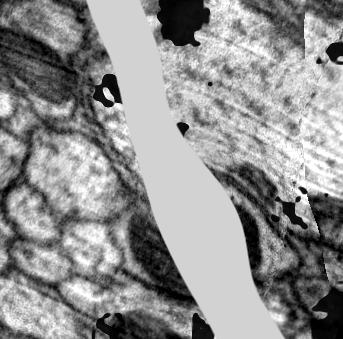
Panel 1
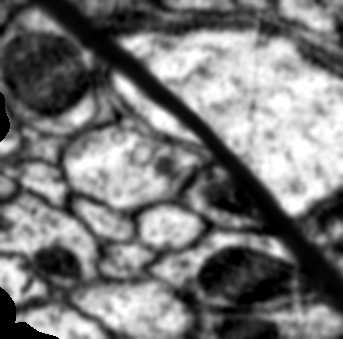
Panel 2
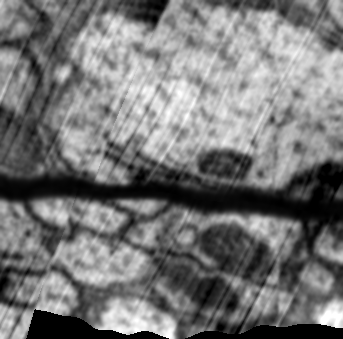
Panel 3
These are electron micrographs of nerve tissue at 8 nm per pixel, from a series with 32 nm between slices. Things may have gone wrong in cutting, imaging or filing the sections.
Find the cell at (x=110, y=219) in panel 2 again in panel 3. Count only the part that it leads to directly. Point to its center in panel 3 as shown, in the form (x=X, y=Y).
(x=51, y=206)

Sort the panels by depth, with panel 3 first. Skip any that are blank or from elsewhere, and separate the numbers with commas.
3, 1, 2

